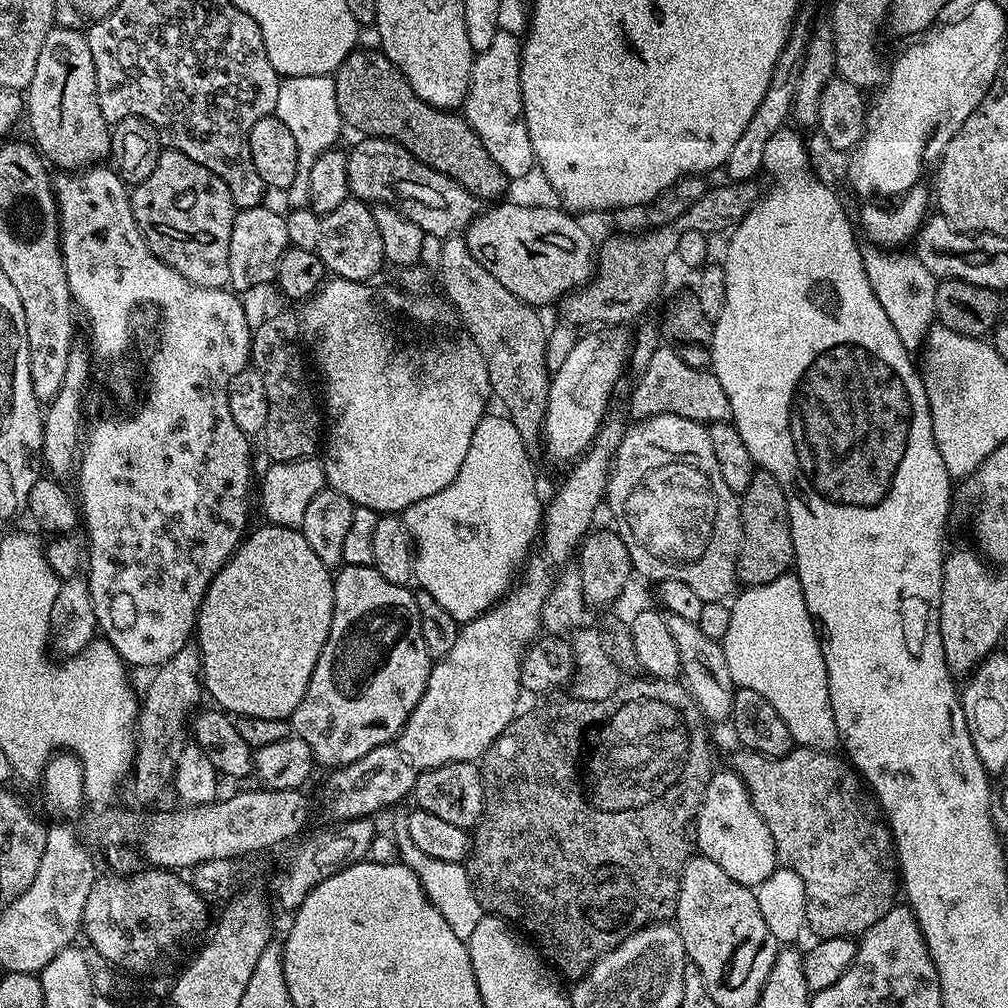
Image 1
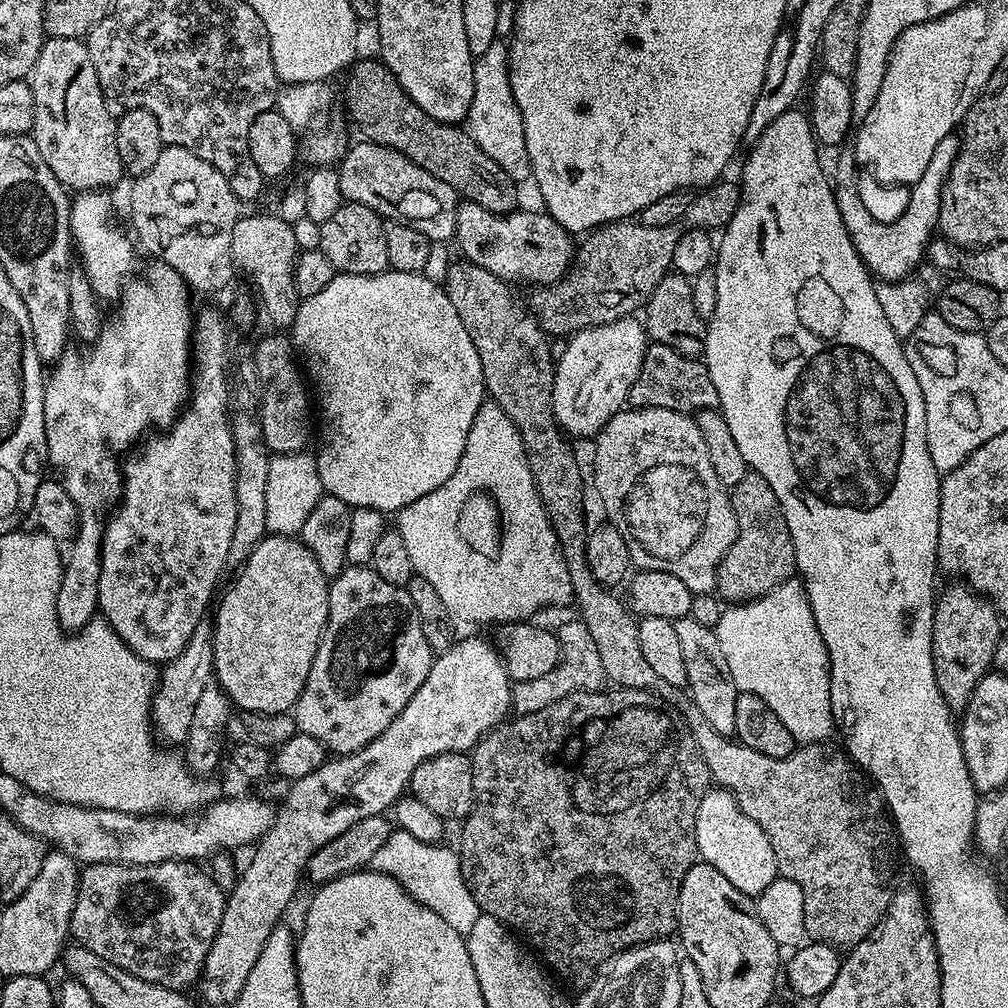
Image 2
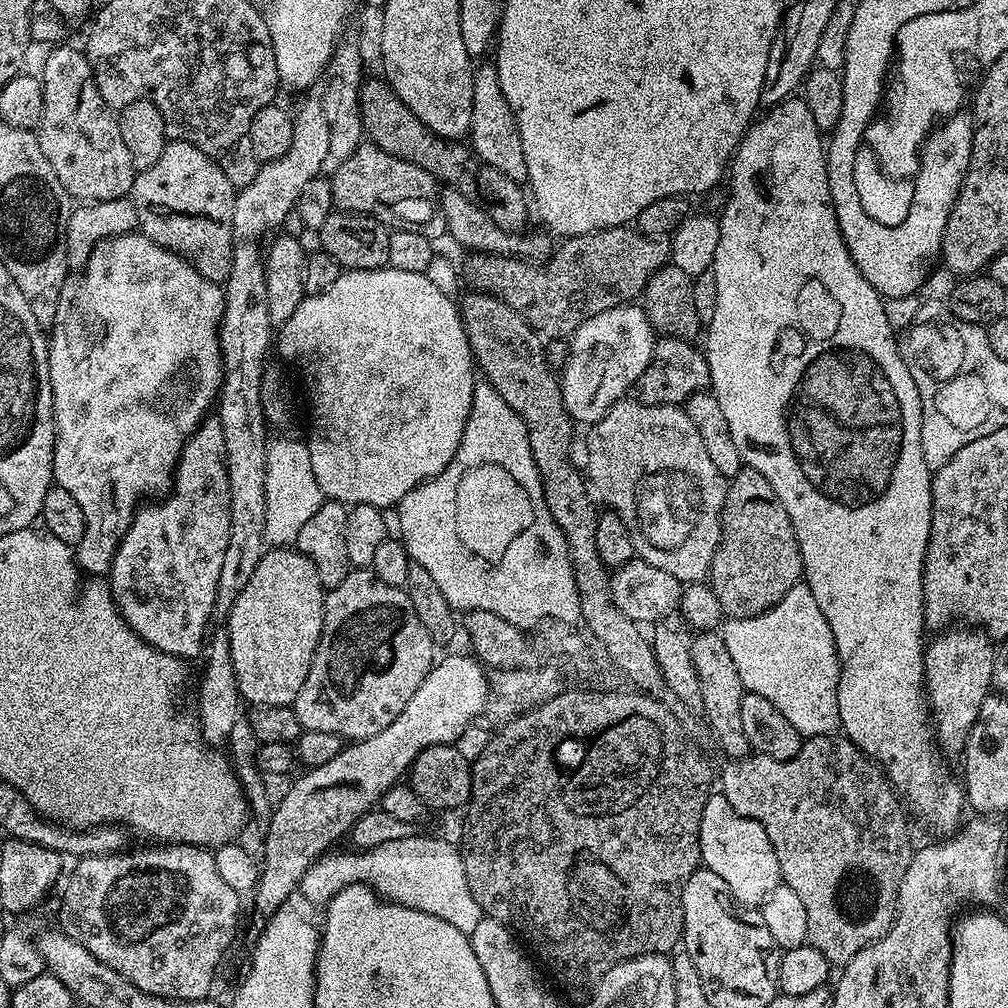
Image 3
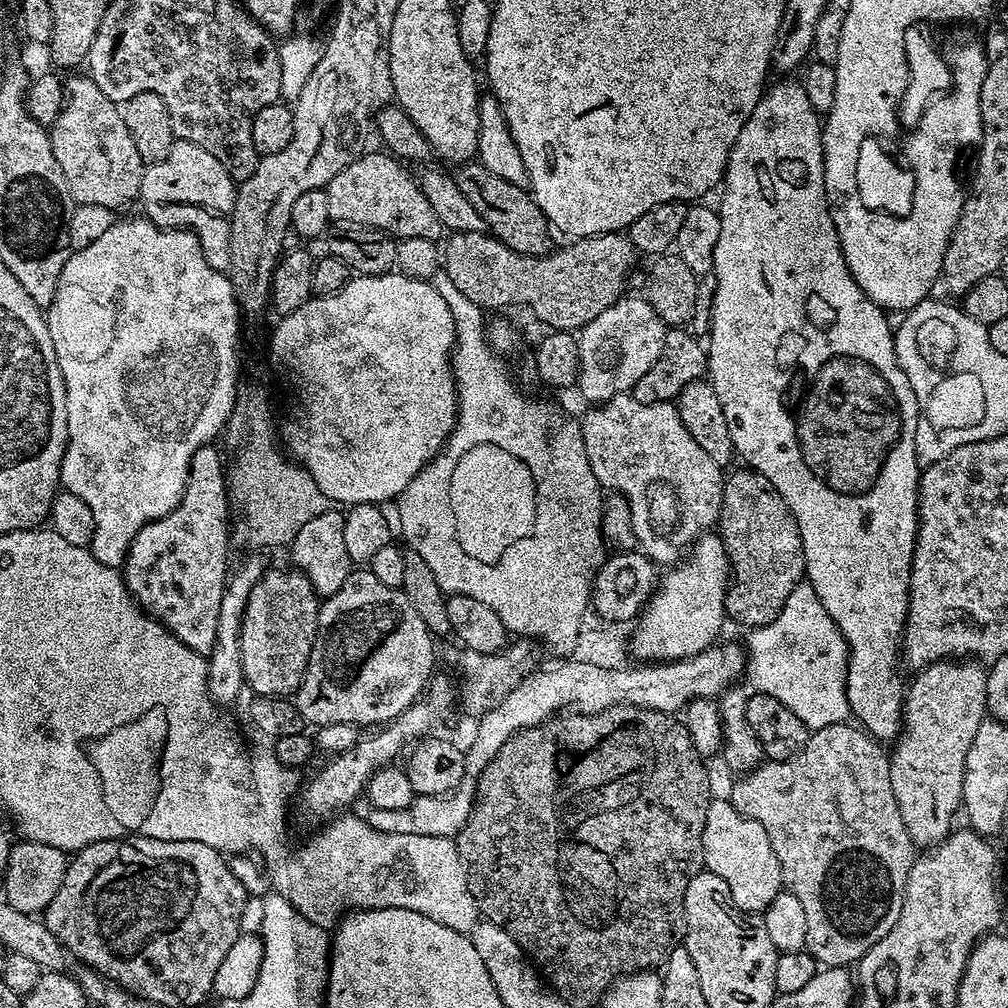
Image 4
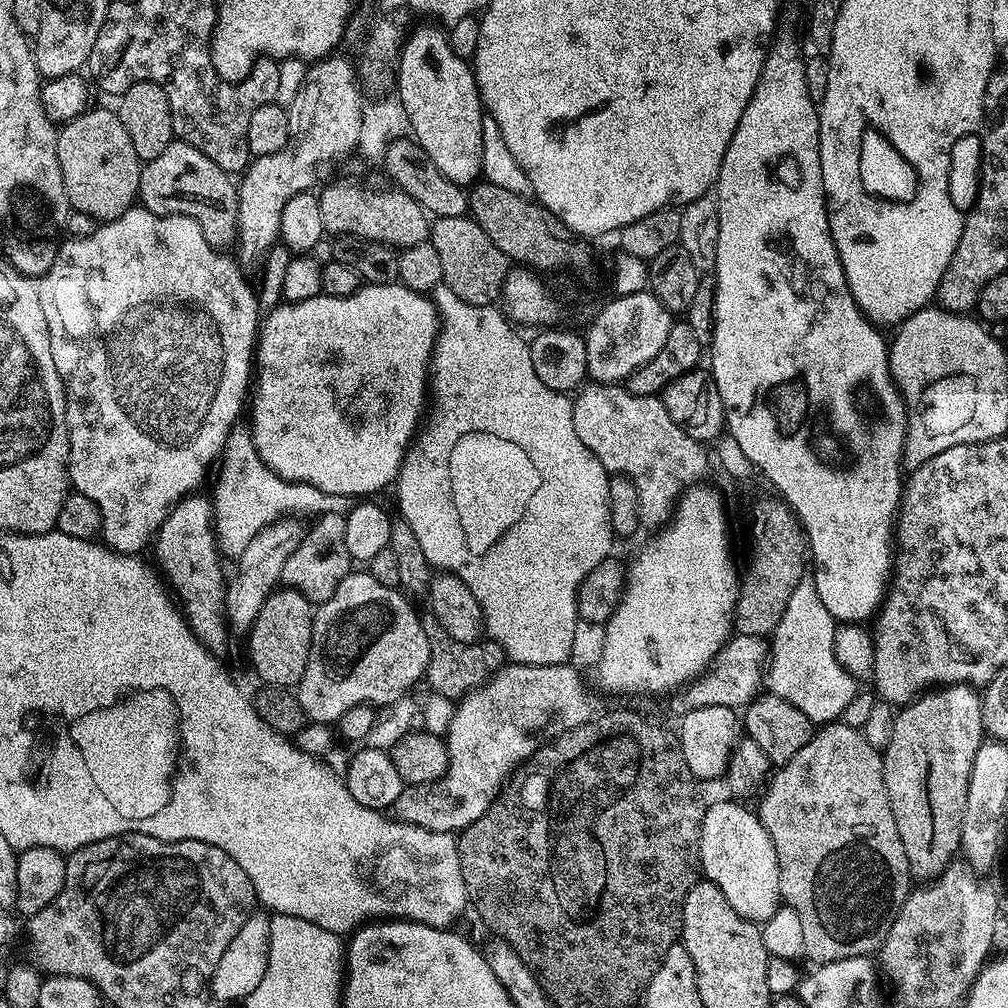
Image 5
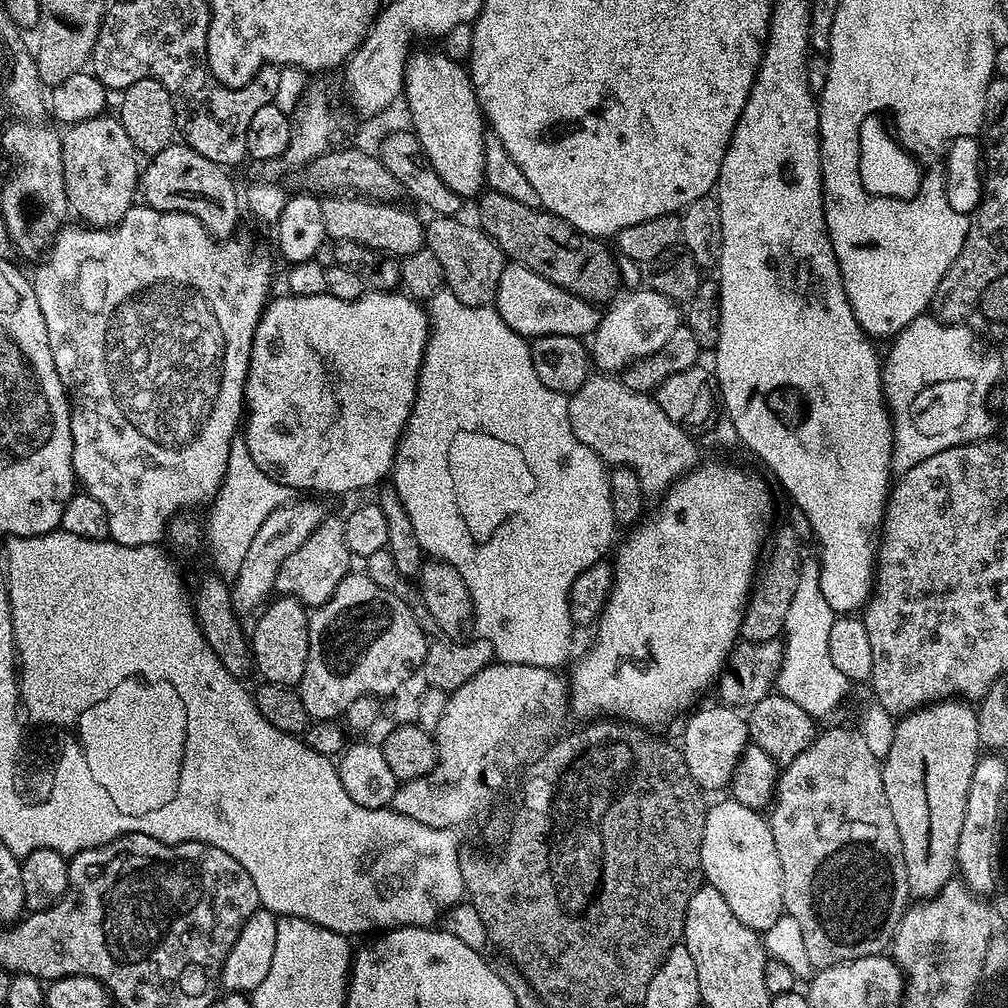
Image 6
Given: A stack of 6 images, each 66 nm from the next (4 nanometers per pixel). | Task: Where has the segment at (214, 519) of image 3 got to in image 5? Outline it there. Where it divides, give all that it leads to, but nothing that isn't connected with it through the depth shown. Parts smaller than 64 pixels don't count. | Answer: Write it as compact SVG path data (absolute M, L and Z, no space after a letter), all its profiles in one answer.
M200 495L185 496L172 509L156 531L154 549L156 564L164 571L162 576L167 587L176 588L175 599L188 629L198 638L202 647L213 654L221 654L230 639L228 621L224 614L226 572L224 576L224 568L220 565L222 553L216 539L213 501Z

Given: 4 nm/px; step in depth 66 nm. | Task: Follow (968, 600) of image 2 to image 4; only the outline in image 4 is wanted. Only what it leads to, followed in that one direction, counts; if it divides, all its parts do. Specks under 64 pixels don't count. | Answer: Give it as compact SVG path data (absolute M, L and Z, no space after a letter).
M964 658L961 660L939 660L937 664L928 664L925 668L919 669L919 671L917 671L913 676L916 677L914 677L913 680L910 680L904 694L904 707L902 709L902 727L900 729L900 735L896 737L890 748L890 786L894 786L894 802L898 802L898 810L902 814L902 822L906 822L906 830L910 834L913 845L920 850L931 850L935 848L936 845L941 844L941 842L947 838L948 833L953 831L954 823L952 824L952 819L955 818L956 812L958 816L958 813L962 808L962 801L964 798L964 795L962 794L962 786L964 785L964 763L966 762L966 754L970 750L970 742L974 742L974 734L978 734L978 726L986 718L986 709L988 707L988 703L986 702L986 682L988 681L988 674L983 663L973 662L971 659Z

